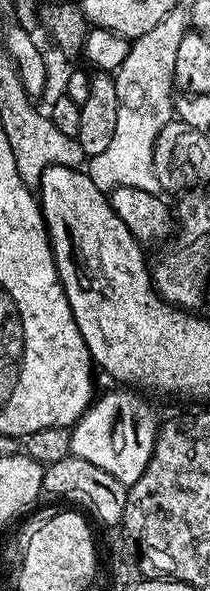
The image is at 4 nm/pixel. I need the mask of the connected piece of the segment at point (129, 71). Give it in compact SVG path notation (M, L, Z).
M162 27L147 35L132 38L127 59L115 71L115 95L119 95L119 116L115 118L115 136L99 155L88 158L87 172L95 187L112 191L115 187L139 187L139 191L157 193L161 189L153 170L155 139L175 117L173 72L175 54L186 30Z

